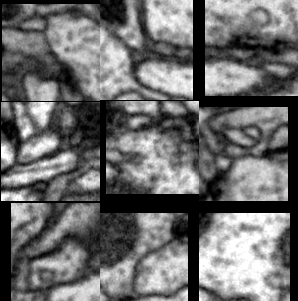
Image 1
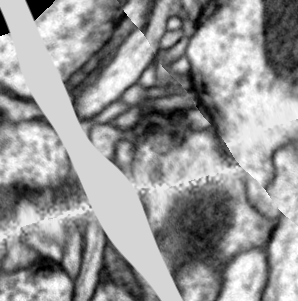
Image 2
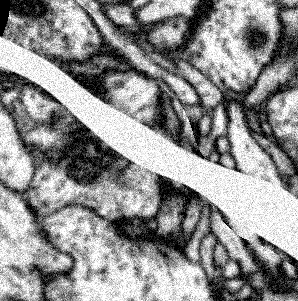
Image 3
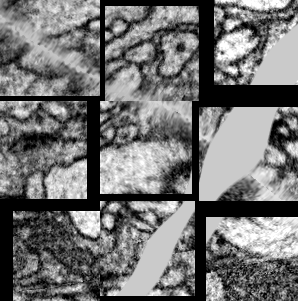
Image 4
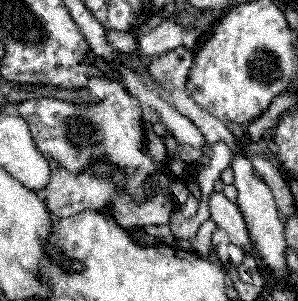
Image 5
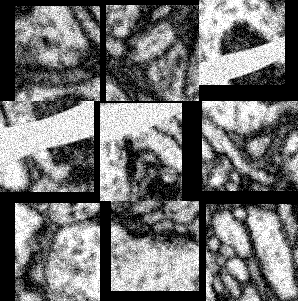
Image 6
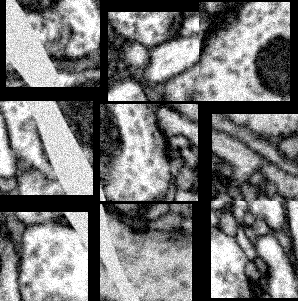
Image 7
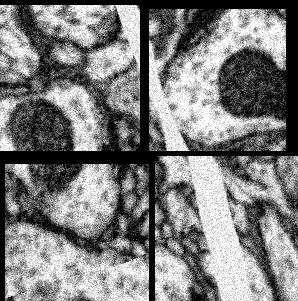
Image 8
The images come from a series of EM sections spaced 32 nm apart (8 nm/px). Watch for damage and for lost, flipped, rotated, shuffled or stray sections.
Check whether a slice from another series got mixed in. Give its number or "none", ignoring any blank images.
4

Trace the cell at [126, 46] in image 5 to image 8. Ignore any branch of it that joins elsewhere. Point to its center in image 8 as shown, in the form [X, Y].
[67, 55]

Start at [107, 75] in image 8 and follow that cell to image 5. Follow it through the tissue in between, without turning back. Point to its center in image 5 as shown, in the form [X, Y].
[169, 36]

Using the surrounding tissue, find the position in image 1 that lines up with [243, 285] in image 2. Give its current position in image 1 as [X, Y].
[91, 297]

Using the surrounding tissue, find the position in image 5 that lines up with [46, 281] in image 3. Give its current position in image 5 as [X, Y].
[61, 286]

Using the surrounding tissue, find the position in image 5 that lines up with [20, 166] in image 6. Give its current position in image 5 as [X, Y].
[38, 163]

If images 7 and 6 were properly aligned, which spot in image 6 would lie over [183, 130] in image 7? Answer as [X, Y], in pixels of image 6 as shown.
[152, 142]

